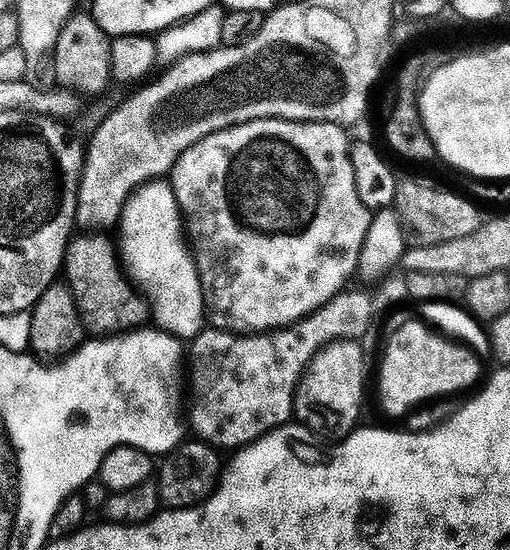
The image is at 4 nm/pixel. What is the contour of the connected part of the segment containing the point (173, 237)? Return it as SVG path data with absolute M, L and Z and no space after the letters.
M160 180L141 187L125 206L123 226L127 239L125 250L122 250L123 259L130 272L132 267L131 275L136 275L149 290L147 299L154 300L150 310L158 319L164 320L158 324L159 331L167 332L181 342L195 340L206 328L204 288L200 284L195 259L182 235L180 207L171 183Z

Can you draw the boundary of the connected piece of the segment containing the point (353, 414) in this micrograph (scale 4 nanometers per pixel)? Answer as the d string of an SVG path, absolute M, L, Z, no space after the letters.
M337 342L329 345L313 363L302 381L302 391L296 401L296 416L301 425L317 434L348 434L361 423L364 391L368 388L368 360L359 347L361 345L356 342Z

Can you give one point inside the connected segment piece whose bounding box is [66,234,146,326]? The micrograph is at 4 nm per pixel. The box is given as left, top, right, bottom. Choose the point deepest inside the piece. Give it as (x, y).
(91, 259)

